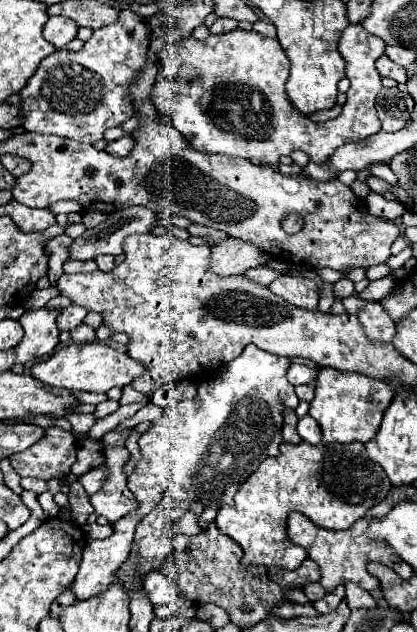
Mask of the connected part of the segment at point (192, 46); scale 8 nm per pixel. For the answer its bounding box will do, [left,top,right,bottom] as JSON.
[151,23,385,165]

